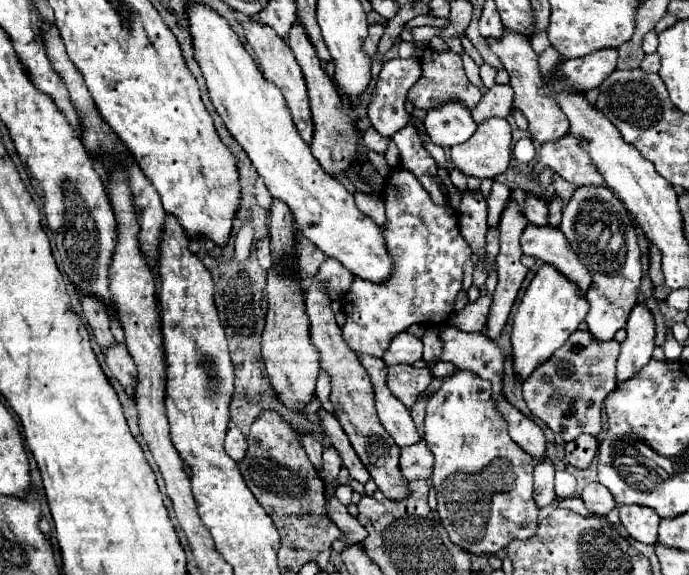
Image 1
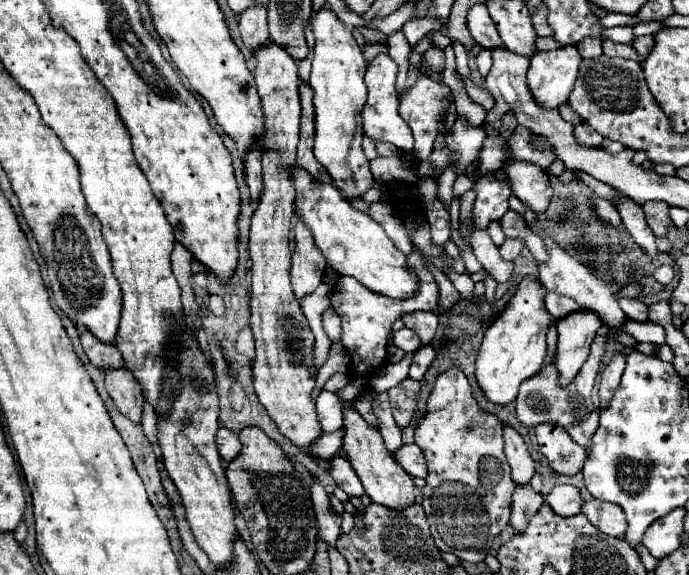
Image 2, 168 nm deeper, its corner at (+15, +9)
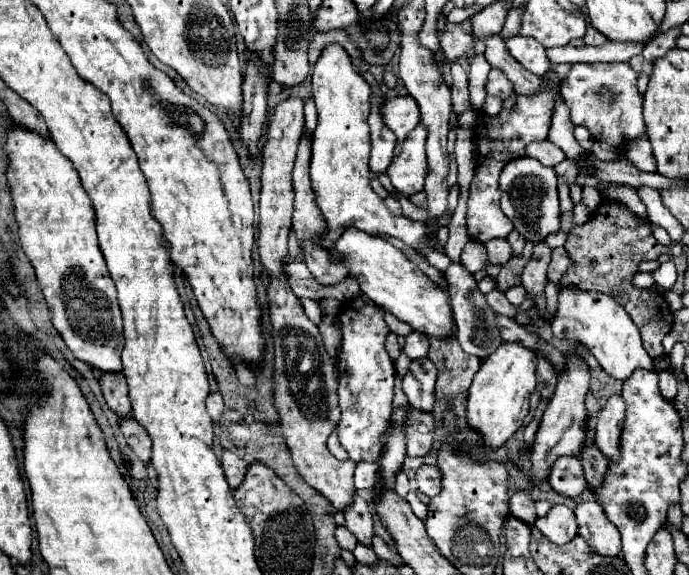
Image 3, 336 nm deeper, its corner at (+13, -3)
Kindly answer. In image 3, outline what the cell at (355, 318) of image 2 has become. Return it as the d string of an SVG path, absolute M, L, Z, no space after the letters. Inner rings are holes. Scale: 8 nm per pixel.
M363 295L345 303L339 321L343 331L343 345L337 355L341 407L341 423L337 427L337 435L351 461L377 461L381 457L381 435L385 433L393 411L391 403L395 367L383 345L389 327L381 309L375 303L369 303L369 299Z

